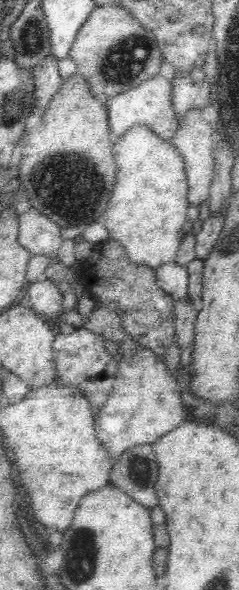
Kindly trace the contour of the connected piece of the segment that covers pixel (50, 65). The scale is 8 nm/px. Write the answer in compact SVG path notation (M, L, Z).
M48 55L32 69L32 78L36 87L32 111L44 113L50 100L58 93L64 79L58 72L58 59Z

